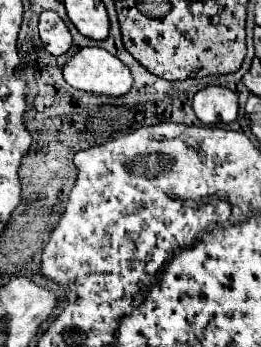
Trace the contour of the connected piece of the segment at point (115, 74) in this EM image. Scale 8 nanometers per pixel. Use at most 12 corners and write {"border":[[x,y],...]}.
{"border":[[101,47],[63,67],[73,89],[111,97],[133,85],[129,67]]}

